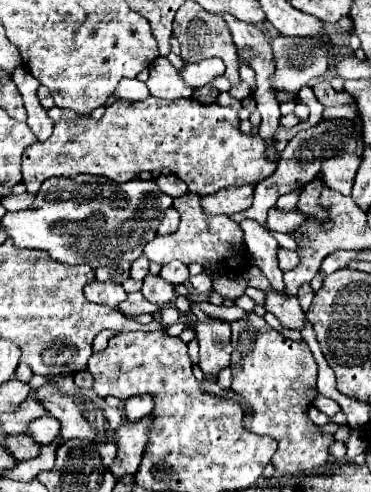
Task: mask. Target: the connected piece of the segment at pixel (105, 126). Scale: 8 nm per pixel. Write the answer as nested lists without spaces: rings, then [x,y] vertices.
[[[146,98],[142,102],[118,100],[106,108],[106,114],[100,120],[92,116],[82,116],[74,120],[58,120],[54,124],[54,132],[46,142],[36,142],[28,146],[22,154],[22,184],[28,194],[38,194],[42,182],[52,176],[78,176],[78,174],[96,174],[106,176],[114,182],[130,182],[144,170],[160,170],[170,168],[178,174],[178,178],[188,184],[188,190],[200,196],[214,194],[228,186],[254,184],[268,178],[276,162],[268,164],[264,158],[264,144],[256,134],[242,134],[238,128],[238,112],[232,108],[222,108],[218,104],[202,104],[194,98],[180,100],[160,100]]]

